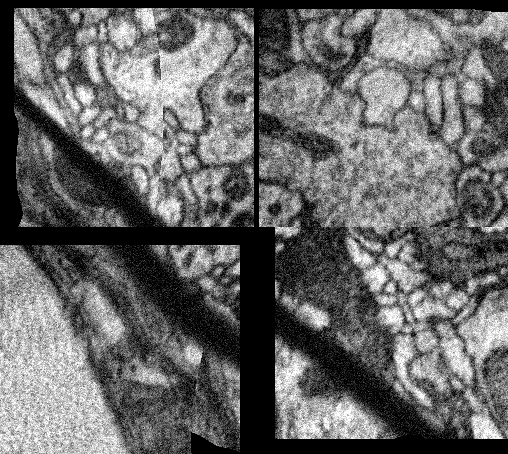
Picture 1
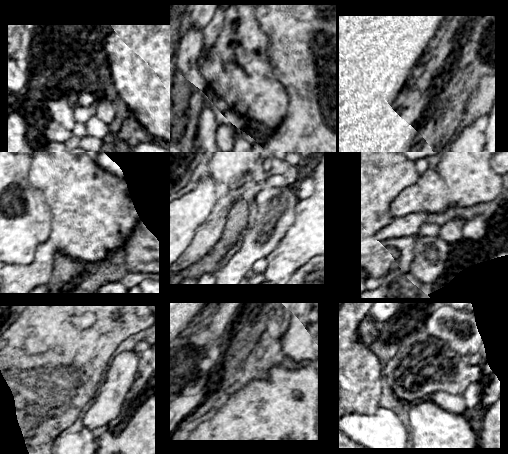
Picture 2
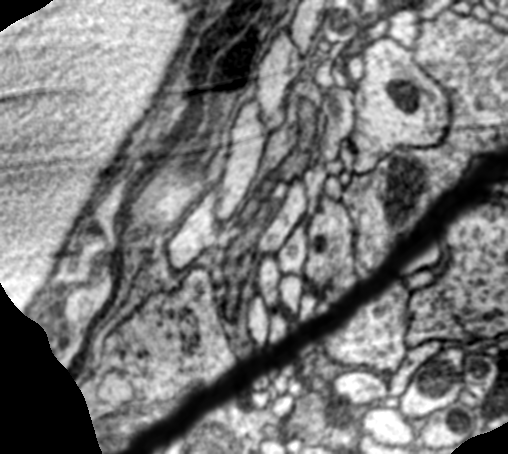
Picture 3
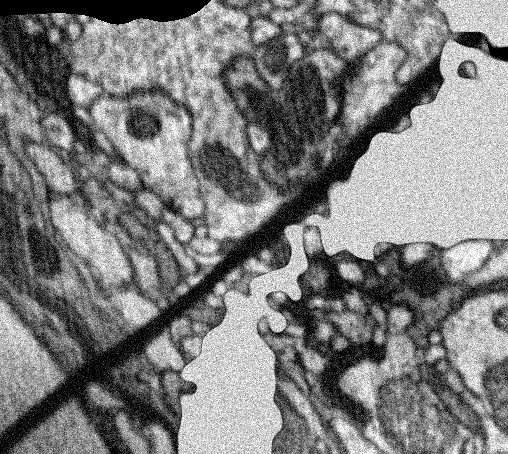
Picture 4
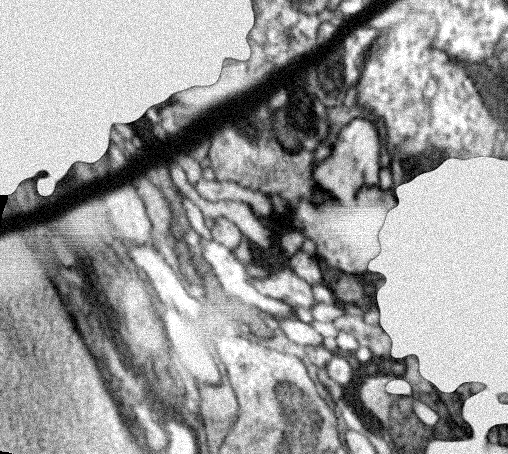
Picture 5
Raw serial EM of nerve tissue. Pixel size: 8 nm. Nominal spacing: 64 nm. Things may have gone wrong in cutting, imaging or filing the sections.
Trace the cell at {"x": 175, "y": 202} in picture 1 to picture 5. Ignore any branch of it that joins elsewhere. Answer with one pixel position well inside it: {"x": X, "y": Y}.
{"x": 235, "y": 280}

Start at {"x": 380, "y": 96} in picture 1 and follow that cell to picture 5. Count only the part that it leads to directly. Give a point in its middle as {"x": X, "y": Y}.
{"x": 355, "y": 162}

